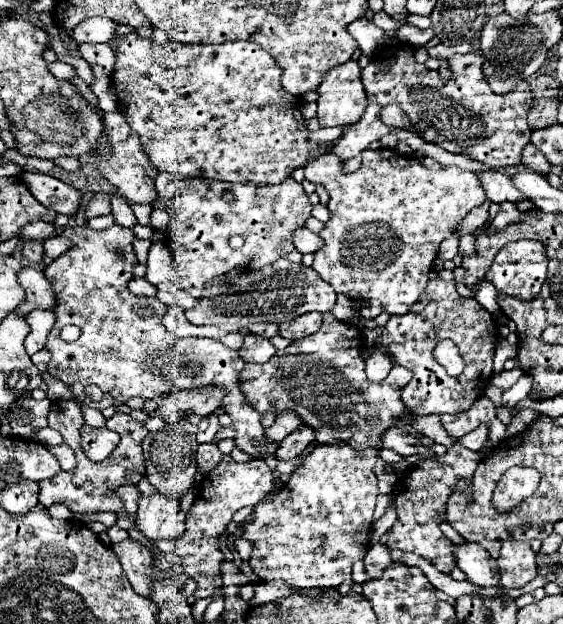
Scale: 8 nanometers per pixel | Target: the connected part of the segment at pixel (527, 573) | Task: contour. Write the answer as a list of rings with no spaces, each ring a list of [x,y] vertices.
[[[505,541],[501,555],[497,559],[501,571],[501,585],[505,589],[515,589],[527,585],[537,575],[535,553],[529,541]]]

